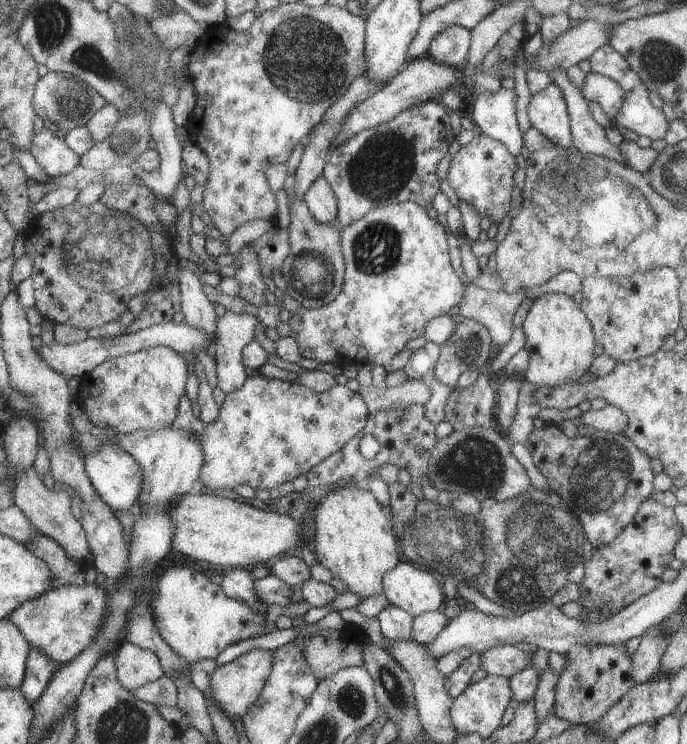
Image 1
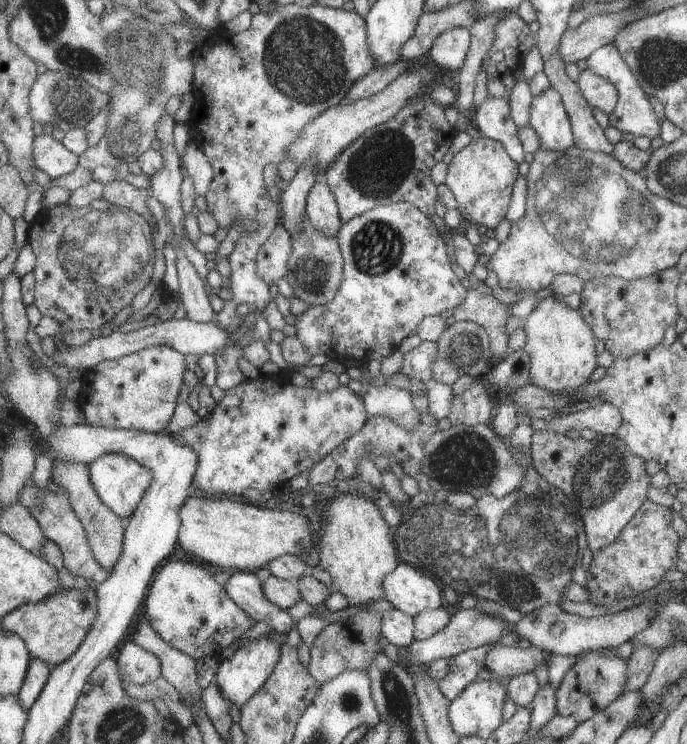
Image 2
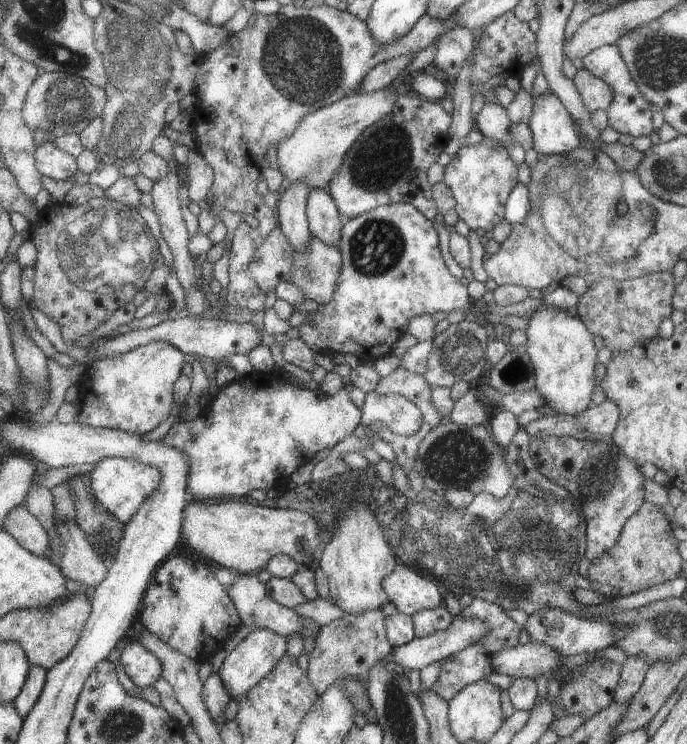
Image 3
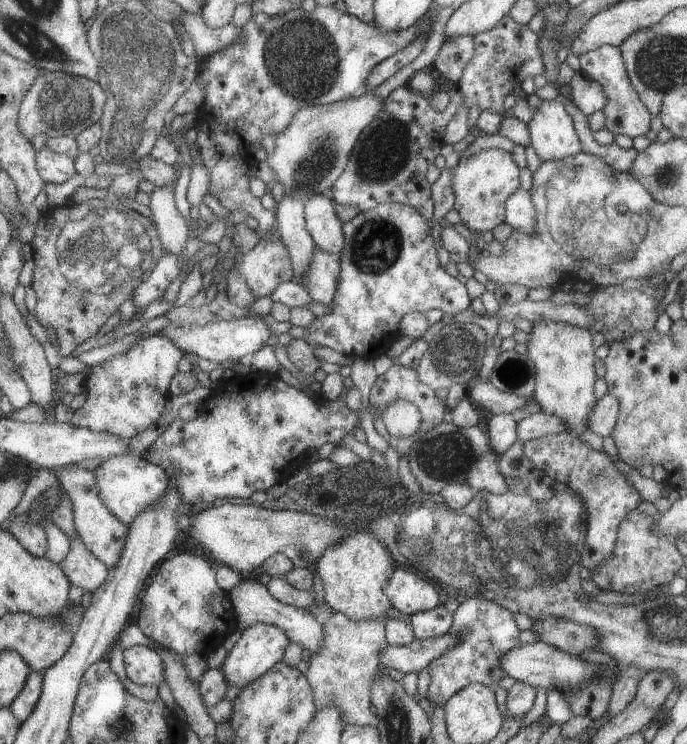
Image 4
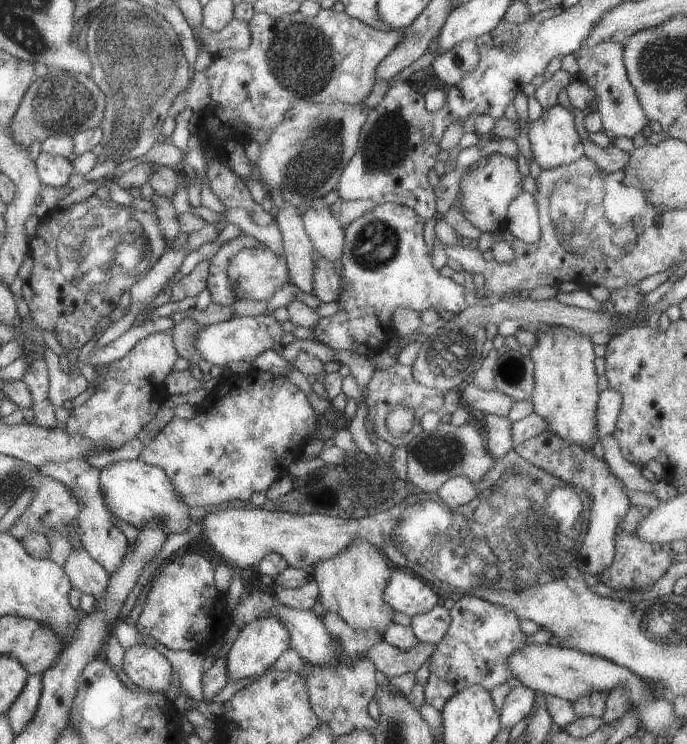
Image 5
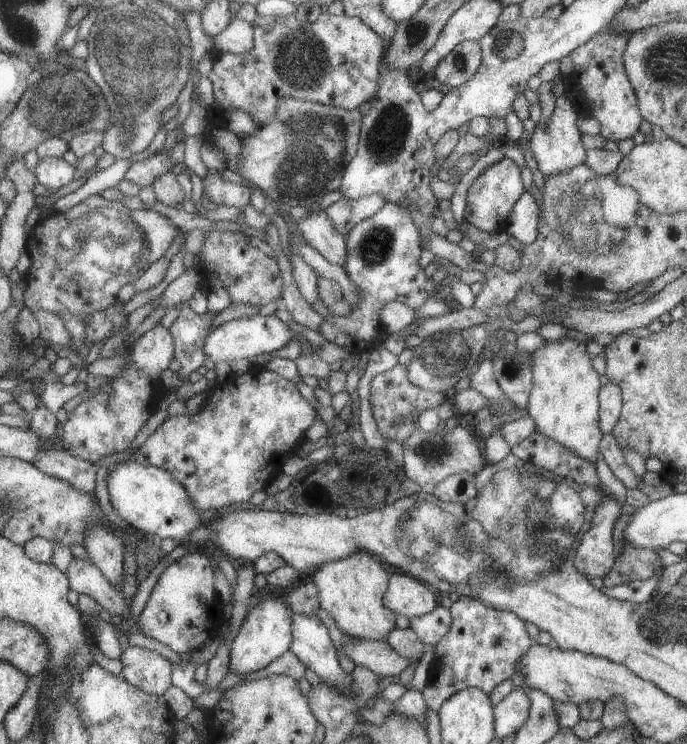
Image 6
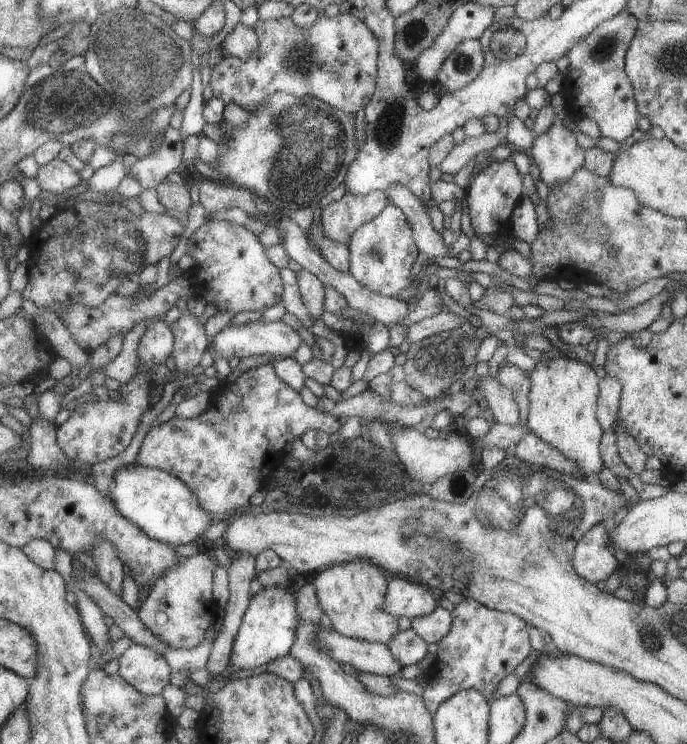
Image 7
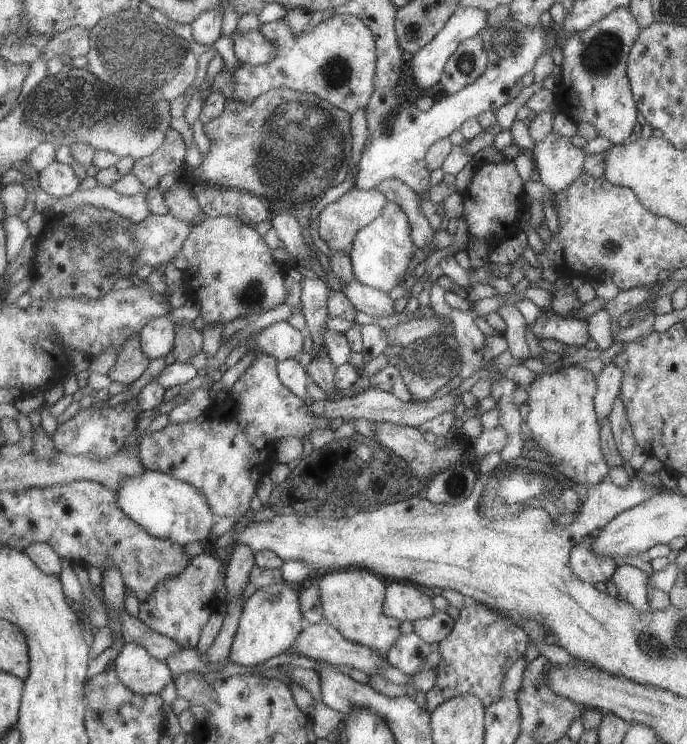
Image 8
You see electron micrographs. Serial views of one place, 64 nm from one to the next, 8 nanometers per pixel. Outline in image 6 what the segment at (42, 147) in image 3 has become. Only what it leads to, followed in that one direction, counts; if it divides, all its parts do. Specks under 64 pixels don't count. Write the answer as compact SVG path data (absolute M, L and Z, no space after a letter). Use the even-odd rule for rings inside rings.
M61 157L38 159L35 167L37 182L49 190L57 190L77 177L77 170Z

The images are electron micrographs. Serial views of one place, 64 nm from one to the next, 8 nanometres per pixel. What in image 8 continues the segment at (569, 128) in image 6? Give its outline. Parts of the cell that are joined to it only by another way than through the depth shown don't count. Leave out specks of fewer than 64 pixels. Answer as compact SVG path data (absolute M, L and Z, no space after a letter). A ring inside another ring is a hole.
M551 131L543 140L535 143L532 158L541 184L551 193L558 193L569 187L582 172L585 153L583 149L573 146L569 137Z

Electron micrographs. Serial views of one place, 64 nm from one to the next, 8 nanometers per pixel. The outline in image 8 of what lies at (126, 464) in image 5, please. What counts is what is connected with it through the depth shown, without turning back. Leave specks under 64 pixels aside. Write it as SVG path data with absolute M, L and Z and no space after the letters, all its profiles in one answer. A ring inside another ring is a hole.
M145 469L142 475L123 477L115 487L118 507L135 524L146 529L152 537L170 540L180 545L207 538L209 528L215 524L217 515L210 510L206 497L190 484L175 479L167 473Z

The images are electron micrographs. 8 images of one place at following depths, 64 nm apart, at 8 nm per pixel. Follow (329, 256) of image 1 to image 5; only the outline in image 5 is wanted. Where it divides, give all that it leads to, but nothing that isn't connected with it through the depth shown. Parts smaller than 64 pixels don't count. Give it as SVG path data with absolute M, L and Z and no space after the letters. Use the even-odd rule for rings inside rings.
M319 257L314 262L312 295L320 303L333 302L340 292L340 276L334 269L334 264L325 257Z

